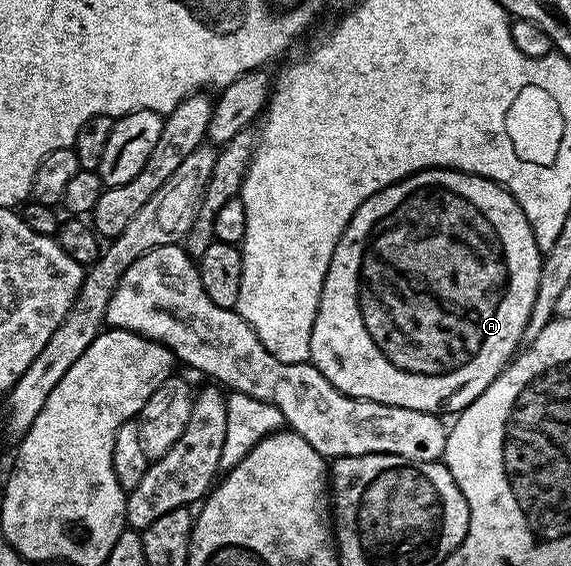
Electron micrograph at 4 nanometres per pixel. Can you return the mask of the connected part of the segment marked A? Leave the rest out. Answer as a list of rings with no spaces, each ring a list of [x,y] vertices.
[[[422,170],[420,173],[408,176],[404,180],[393,182],[388,188],[368,196],[368,200],[364,200],[364,204],[360,204],[360,208],[356,208],[348,228],[340,236],[340,240],[336,244],[336,252],[332,252],[332,260],[328,264],[328,272],[324,276],[324,288],[320,292],[320,304],[316,312],[316,320],[312,324],[310,362],[338,391],[342,394],[347,394],[350,398],[362,398],[366,402],[379,402],[380,404],[395,406],[396,408],[412,408],[416,412],[428,412],[439,416],[447,416],[446,414],[450,414],[449,416],[457,415],[464,408],[468,408],[468,404],[476,401],[484,392],[484,388],[488,388],[488,384],[492,384],[492,380],[496,380],[496,376],[500,376],[500,372],[506,369],[515,357],[516,351],[522,342],[522,333],[532,312],[532,302],[536,300],[536,284],[540,284],[540,268],[542,267],[543,257],[543,251],[538,249],[538,241],[534,239],[530,222],[524,216],[520,204],[499,182],[493,182],[491,178],[481,178],[475,174],[465,174],[459,170]]]

